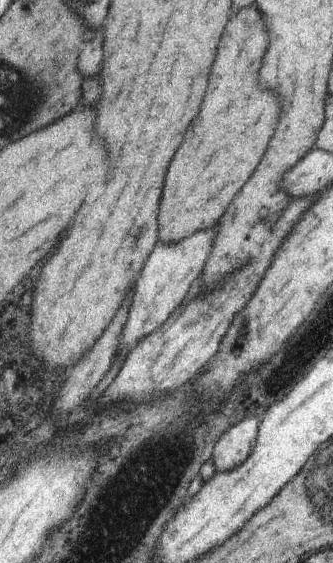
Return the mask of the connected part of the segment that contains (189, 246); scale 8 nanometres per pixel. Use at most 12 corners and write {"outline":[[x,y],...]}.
{"outline":[[214,231],[158,243],[118,351],[166,324],[210,259]]}

